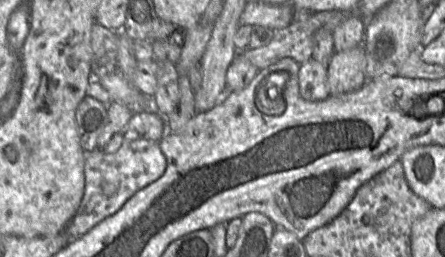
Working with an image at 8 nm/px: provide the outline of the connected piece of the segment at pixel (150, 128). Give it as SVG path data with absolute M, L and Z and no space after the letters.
M155 109L134 112L125 127L125 140L146 139L159 142L167 132L166 119Z

